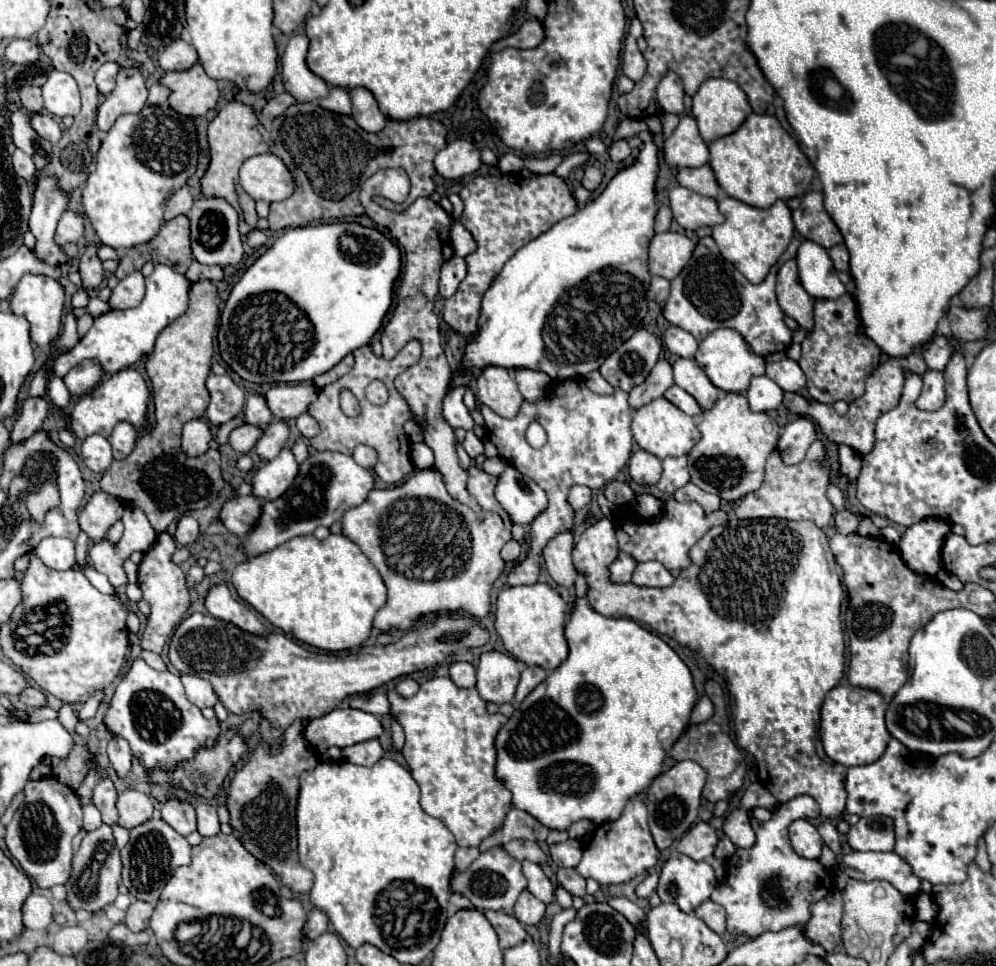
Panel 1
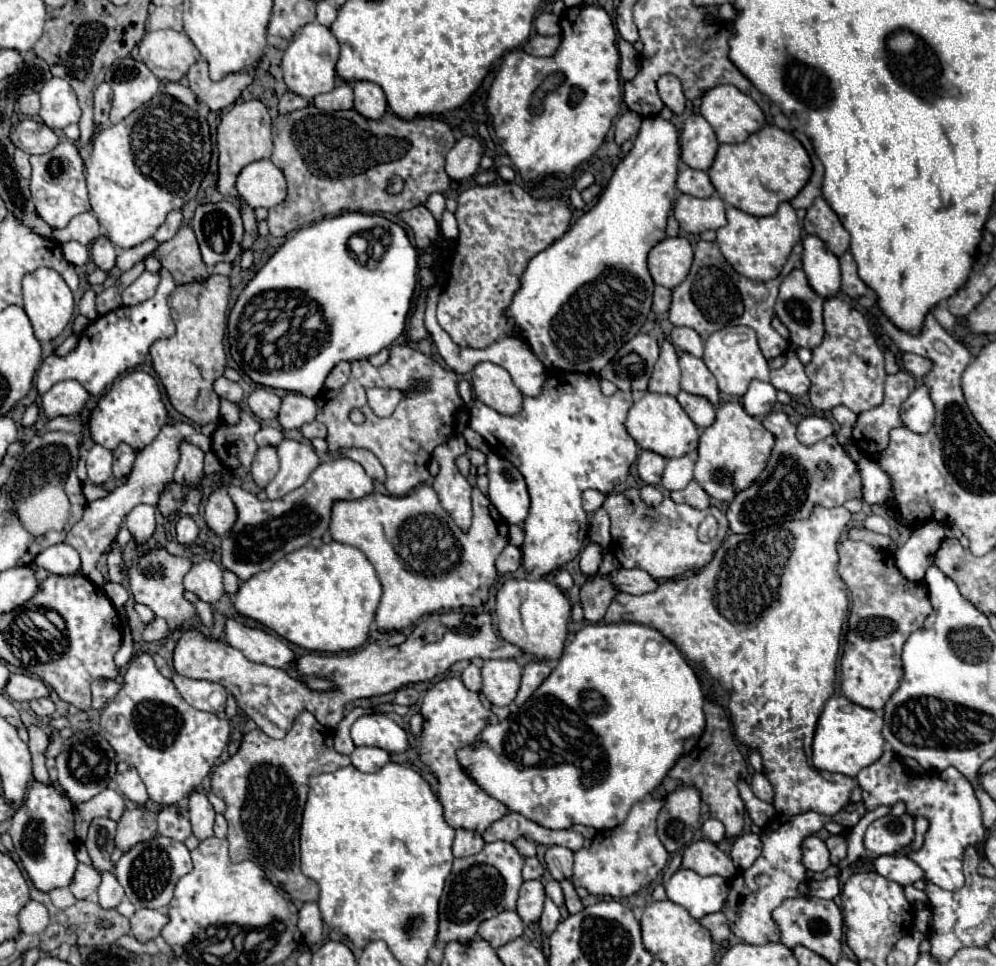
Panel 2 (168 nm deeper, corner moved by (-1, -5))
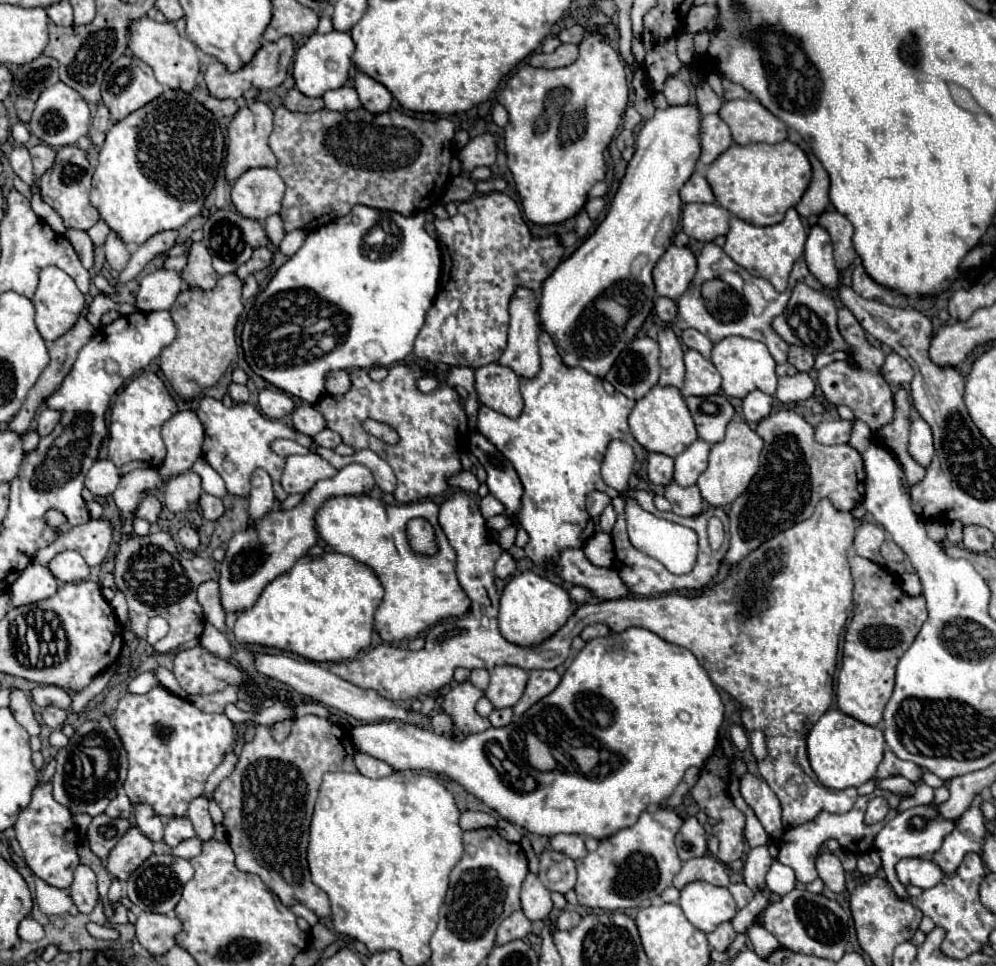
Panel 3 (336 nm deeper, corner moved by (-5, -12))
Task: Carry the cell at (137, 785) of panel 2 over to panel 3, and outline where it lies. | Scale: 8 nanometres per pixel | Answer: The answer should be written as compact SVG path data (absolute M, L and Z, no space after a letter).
M133 803L133 815L137 827L151 839L151 841L161 841L163 833L163 823L159 815L147 805L147 803Z

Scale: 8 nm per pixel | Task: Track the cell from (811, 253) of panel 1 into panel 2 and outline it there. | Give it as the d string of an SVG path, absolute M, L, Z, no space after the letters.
M805 236L803 240L803 272L809 284L823 298L835 296L841 286L841 272L837 256L817 236Z

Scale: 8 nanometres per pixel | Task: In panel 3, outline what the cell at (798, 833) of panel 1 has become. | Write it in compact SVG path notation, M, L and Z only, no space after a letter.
M825 851L817 857L817 873L823 879L825 887L831 889L833 893L845 891L845 869L841 867L841 861L833 853Z

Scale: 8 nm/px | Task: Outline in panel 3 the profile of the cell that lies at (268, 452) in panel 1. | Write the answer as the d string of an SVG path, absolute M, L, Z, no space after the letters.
M255 469L251 475L251 495L249 495L249 521L257 521L269 513L275 505L273 481L265 469Z

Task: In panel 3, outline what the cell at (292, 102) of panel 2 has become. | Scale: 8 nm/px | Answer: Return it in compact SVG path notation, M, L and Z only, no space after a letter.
M291 89L285 97L285 107L293 113L311 113L311 111L323 109L323 101L321 99L309 99L303 93L299 93L297 89Z

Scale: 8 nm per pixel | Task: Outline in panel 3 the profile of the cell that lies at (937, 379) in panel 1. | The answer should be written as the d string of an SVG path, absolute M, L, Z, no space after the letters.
M923 417L913 419L911 421L911 437L909 437L909 455L925 467L925 465L929 465L933 453L935 451L933 451L931 425Z

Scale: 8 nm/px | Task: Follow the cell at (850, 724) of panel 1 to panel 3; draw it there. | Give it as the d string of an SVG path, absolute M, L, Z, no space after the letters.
M829 709L811 727L807 735L807 751L809 751L811 767L817 779L825 787L833 787L833 789L859 787L865 781L873 779L879 763L883 761L883 749L885 749L885 739L879 727L865 725L839 709Z

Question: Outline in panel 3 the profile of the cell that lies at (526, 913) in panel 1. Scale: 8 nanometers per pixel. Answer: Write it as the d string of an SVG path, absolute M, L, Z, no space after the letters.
M529 873L527 879L523 881L521 909L523 909L523 913L525 913L525 917L529 921L541 921L553 909L553 901L551 901L549 889L545 889L545 885L533 873Z

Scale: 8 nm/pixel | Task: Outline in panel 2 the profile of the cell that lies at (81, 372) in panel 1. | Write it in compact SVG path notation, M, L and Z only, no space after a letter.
M65 380L55 384L49 392L41 396L41 410L47 420L53 420L63 414L77 414L83 410L87 398L89 394L79 382Z

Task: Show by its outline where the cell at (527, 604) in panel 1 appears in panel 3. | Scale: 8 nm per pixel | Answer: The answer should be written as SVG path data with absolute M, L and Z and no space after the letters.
M523 571L515 575L501 593L499 607L499 629L501 635L519 647L537 647L545 639L553 637L573 615L571 597L567 591L545 577L535 575L533 571Z

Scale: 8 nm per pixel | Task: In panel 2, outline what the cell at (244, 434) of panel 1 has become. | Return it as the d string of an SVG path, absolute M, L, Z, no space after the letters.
M261 428L257 434L255 434L255 442L259 446L279 446L281 442L285 440L283 432L277 430L277 428Z

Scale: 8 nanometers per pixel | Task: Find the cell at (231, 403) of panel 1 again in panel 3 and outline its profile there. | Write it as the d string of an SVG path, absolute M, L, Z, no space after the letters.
M231 383L231 385L229 385L229 395L231 395L233 403L247 403L247 399L249 399L249 389L247 389L245 385Z

